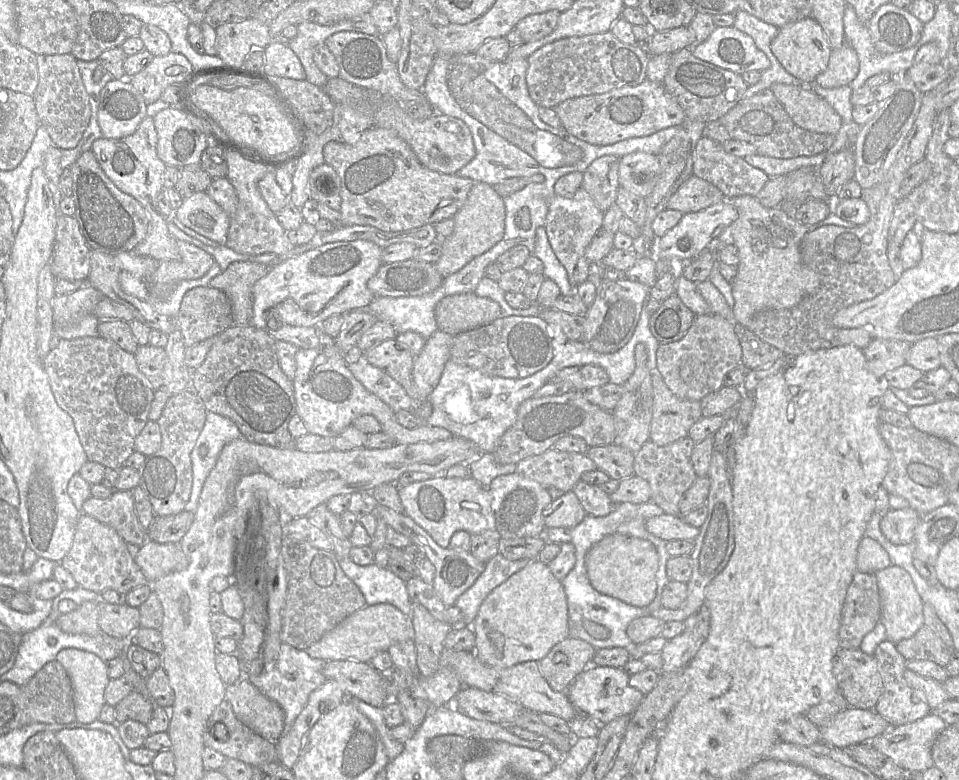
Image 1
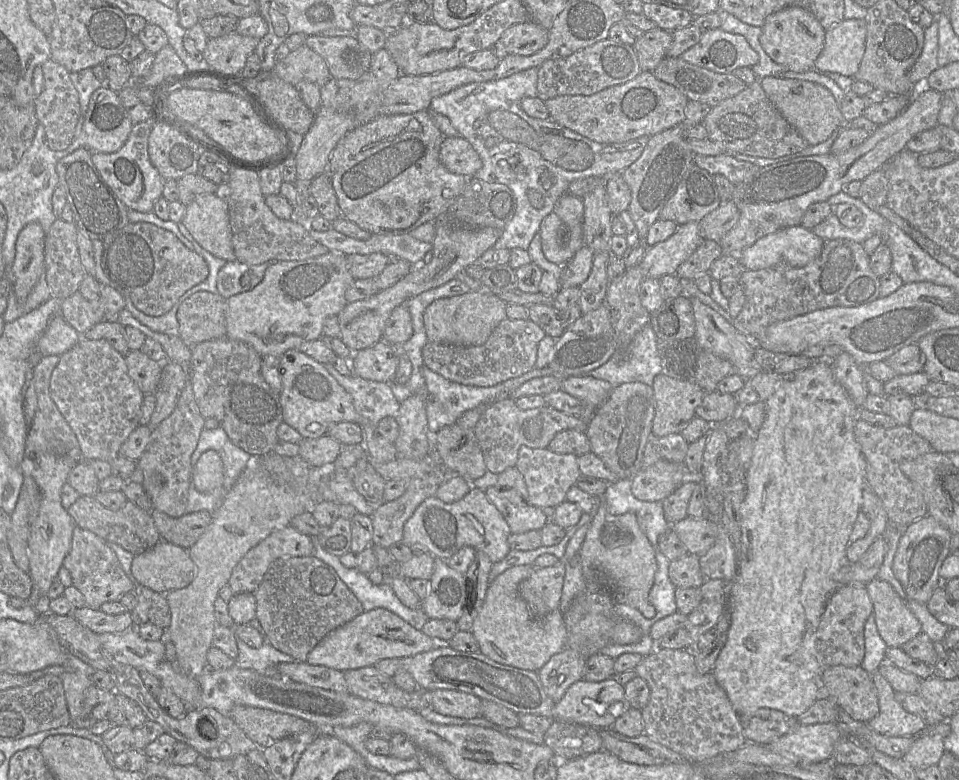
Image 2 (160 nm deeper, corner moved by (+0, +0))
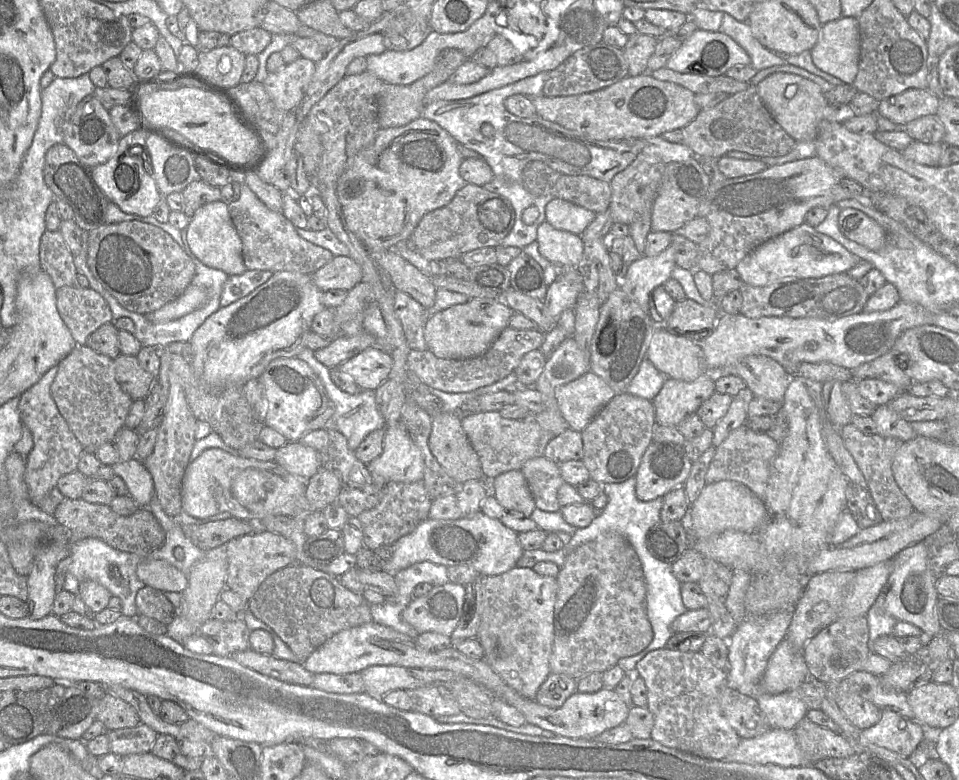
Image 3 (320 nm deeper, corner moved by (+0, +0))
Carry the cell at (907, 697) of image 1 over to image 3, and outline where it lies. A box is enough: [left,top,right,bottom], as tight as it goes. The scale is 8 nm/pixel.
[858,710,926,757]

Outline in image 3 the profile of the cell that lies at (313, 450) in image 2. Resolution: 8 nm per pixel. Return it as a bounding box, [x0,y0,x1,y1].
[274,441,322,480]

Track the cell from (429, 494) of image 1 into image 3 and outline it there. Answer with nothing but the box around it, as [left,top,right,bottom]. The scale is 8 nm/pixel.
[382,510,524,576]

